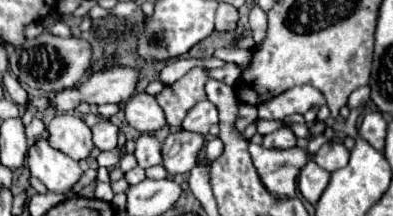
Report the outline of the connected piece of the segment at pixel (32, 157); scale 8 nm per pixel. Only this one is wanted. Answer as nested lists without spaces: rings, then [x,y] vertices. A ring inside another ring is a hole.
[[[47,137],[37,139],[29,147],[27,165],[31,169],[31,175],[37,177],[53,193],[67,191],[83,175],[79,163],[67,157],[65,153],[59,153],[57,149],[53,149]]]

